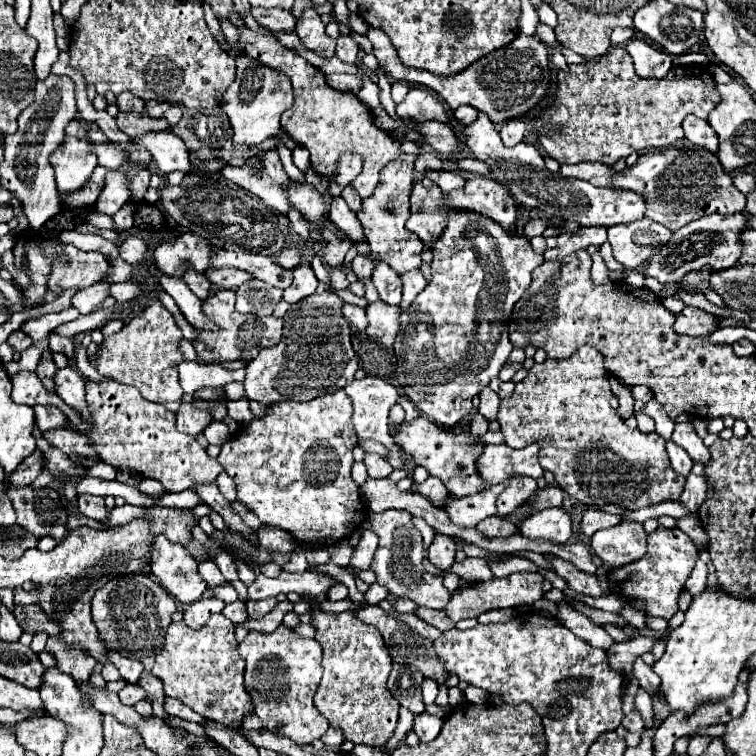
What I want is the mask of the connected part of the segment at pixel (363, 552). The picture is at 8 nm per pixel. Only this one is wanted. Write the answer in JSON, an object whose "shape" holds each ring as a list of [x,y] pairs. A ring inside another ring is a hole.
{"shape":[[[366,530],[364,536],[360,538],[352,558],[350,558],[350,566],[358,568],[358,570],[370,568],[370,562],[372,562],[372,556],[376,552],[376,546],[378,546],[378,536],[372,530]]]}

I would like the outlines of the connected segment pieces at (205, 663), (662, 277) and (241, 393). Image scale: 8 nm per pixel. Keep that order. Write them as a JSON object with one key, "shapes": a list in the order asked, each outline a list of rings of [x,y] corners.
{"shapes":[[[[222,613],[214,614],[200,630],[190,630],[184,622],[172,622],[166,632],[166,644],[156,656],[152,674],[164,682],[166,696],[174,696],[200,716],[230,728],[238,728],[242,716],[254,708],[242,680],[244,660],[238,656],[234,624]]],[[[710,214],[700,220],[694,220],[686,226],[682,226],[682,230],[676,230],[672,234],[670,242],[658,254],[654,254],[654,258],[650,258],[646,276],[652,276],[660,282],[678,282],[678,278],[682,278],[682,274],[686,274],[690,270],[700,270],[702,264],[718,266],[718,270],[730,268],[738,262],[738,258],[742,254],[740,234],[748,226],[750,226],[750,222],[744,214],[734,214],[730,218]]],[[[230,382],[224,386],[224,392],[228,396],[228,400],[238,400],[238,398],[244,398],[246,396],[246,390],[244,390],[244,384],[242,382]]]]}

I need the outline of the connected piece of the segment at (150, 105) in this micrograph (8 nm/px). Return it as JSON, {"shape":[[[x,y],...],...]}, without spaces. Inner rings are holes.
{"shape":[[[150,100],[150,102],[146,102],[146,114],[148,114],[152,120],[160,120],[160,118],[164,118],[164,114],[166,114],[172,106],[174,106],[174,104],[170,104],[170,102]]]}

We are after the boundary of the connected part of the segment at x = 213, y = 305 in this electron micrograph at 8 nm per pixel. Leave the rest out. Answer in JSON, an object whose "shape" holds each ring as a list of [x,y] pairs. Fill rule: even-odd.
{"shape":[[[216,290],[202,302],[202,312],[208,320],[212,320],[218,330],[196,330],[196,340],[192,342],[198,354],[198,362],[204,364],[222,364],[232,360],[252,360],[260,348],[278,344],[282,338],[282,320],[274,316],[252,316],[252,314],[238,314],[234,310],[234,290]]]}

